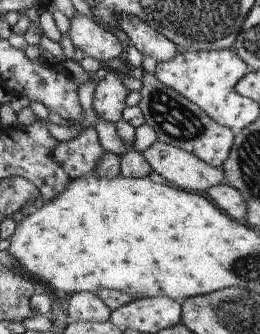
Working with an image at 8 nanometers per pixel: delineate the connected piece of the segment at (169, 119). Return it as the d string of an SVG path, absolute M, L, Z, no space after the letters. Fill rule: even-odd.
M143 69L141 81L143 85L138 105L145 122L157 132L158 140L191 152L212 166L222 166L233 145L235 135L232 129L212 120L197 104L162 84L155 74Z

